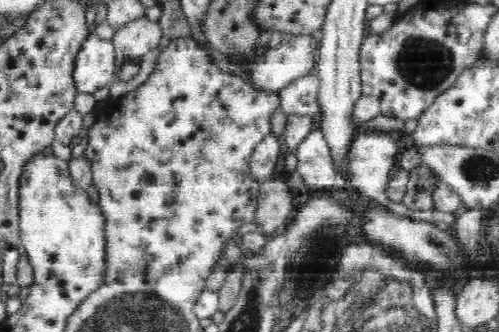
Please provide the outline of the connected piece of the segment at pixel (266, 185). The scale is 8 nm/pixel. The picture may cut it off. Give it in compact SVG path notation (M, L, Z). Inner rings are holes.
M273 176L259 186L258 210L255 221L262 226L266 235L275 234L284 228L292 219L290 213L294 200L290 193L287 179Z

